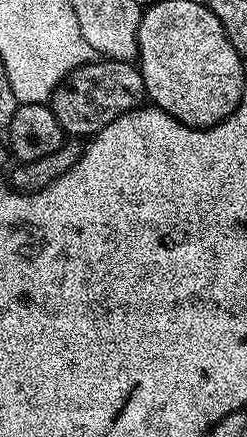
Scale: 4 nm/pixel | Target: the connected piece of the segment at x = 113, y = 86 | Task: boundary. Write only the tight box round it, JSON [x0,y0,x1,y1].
[49,59,144,137]

